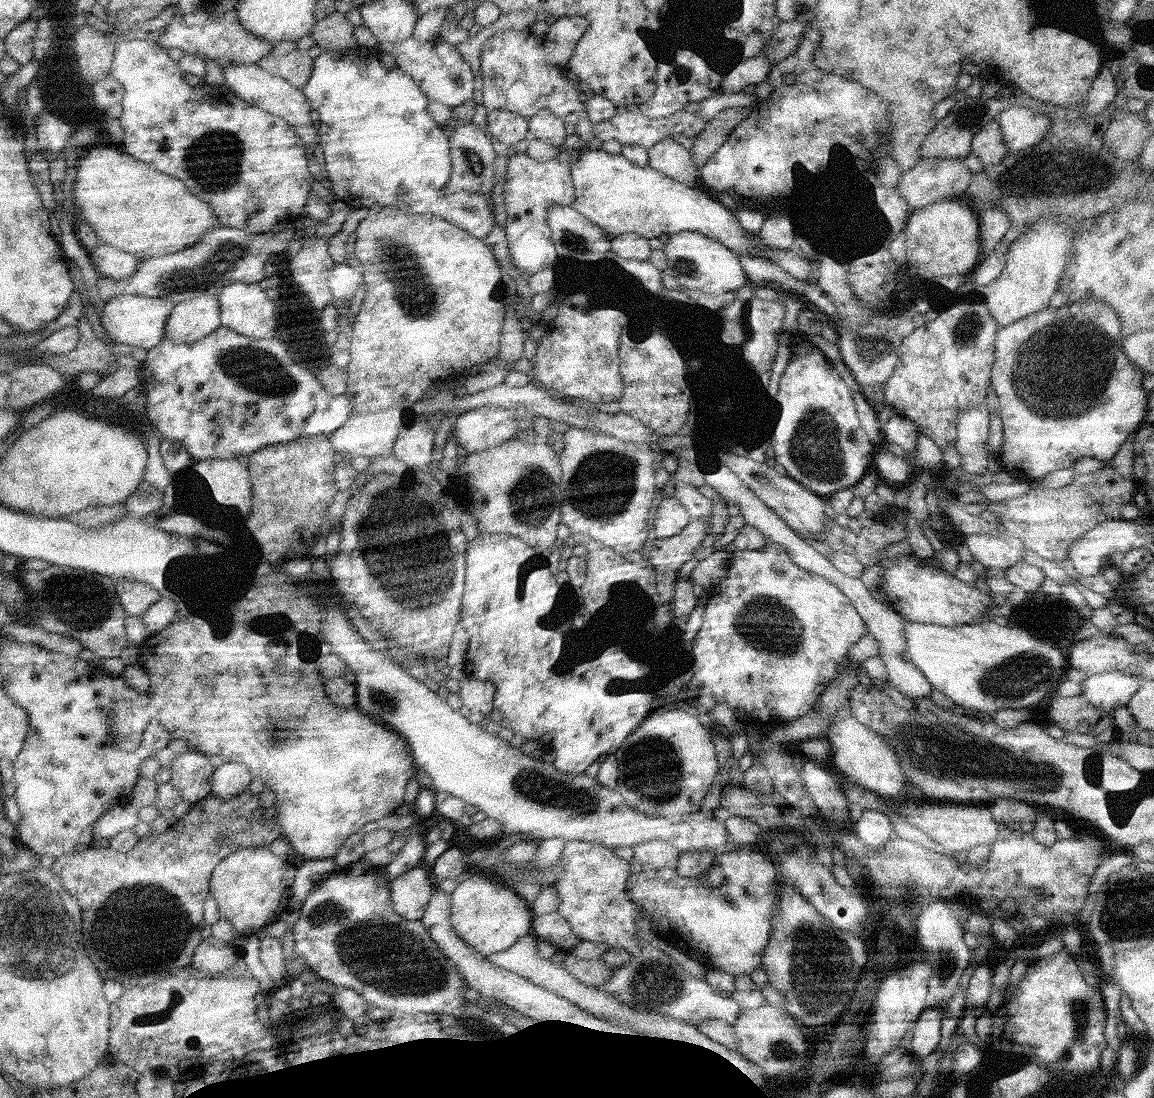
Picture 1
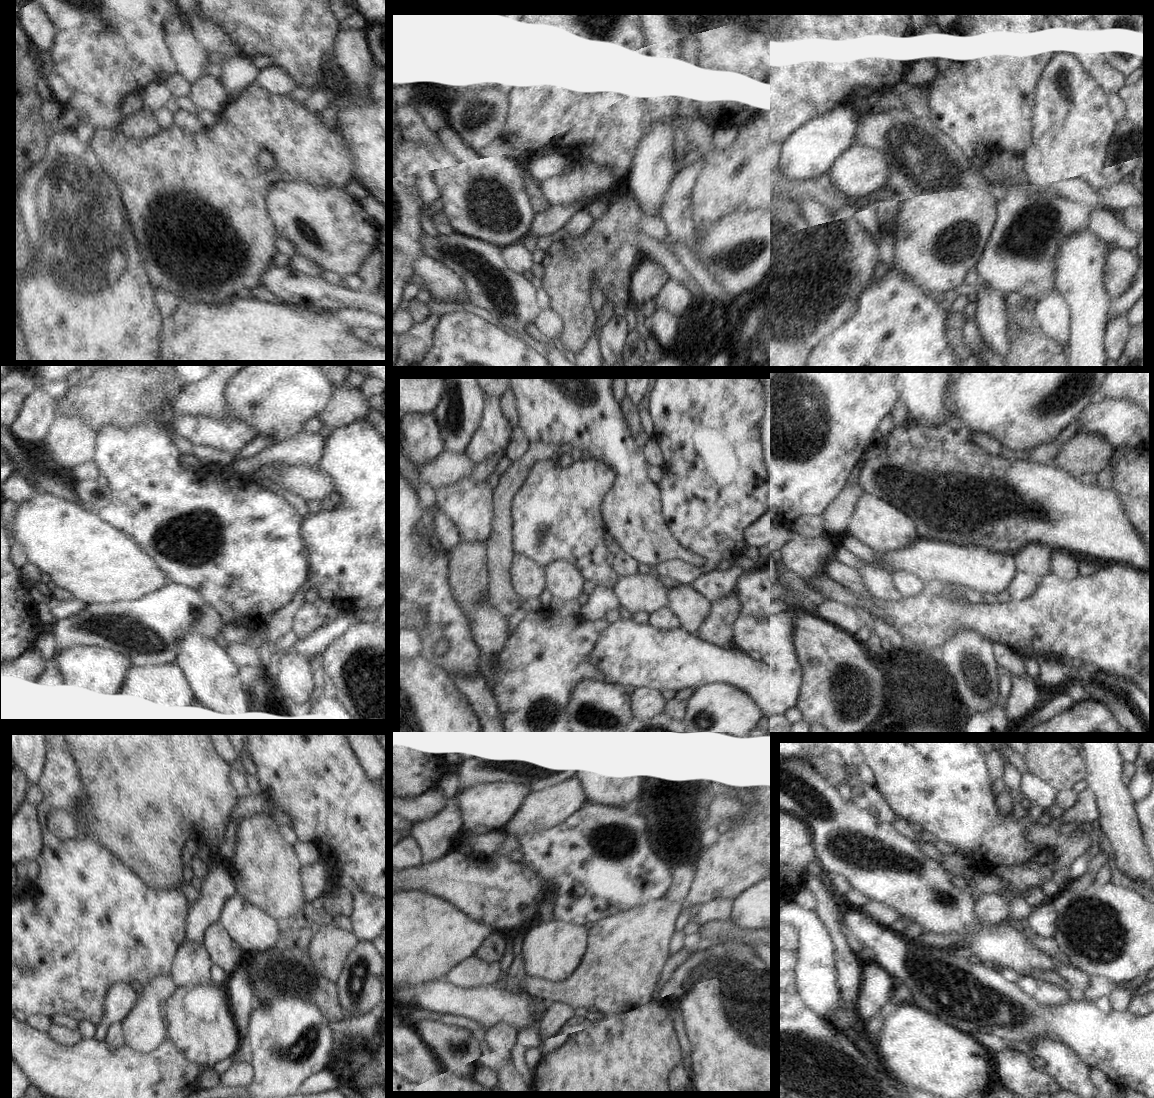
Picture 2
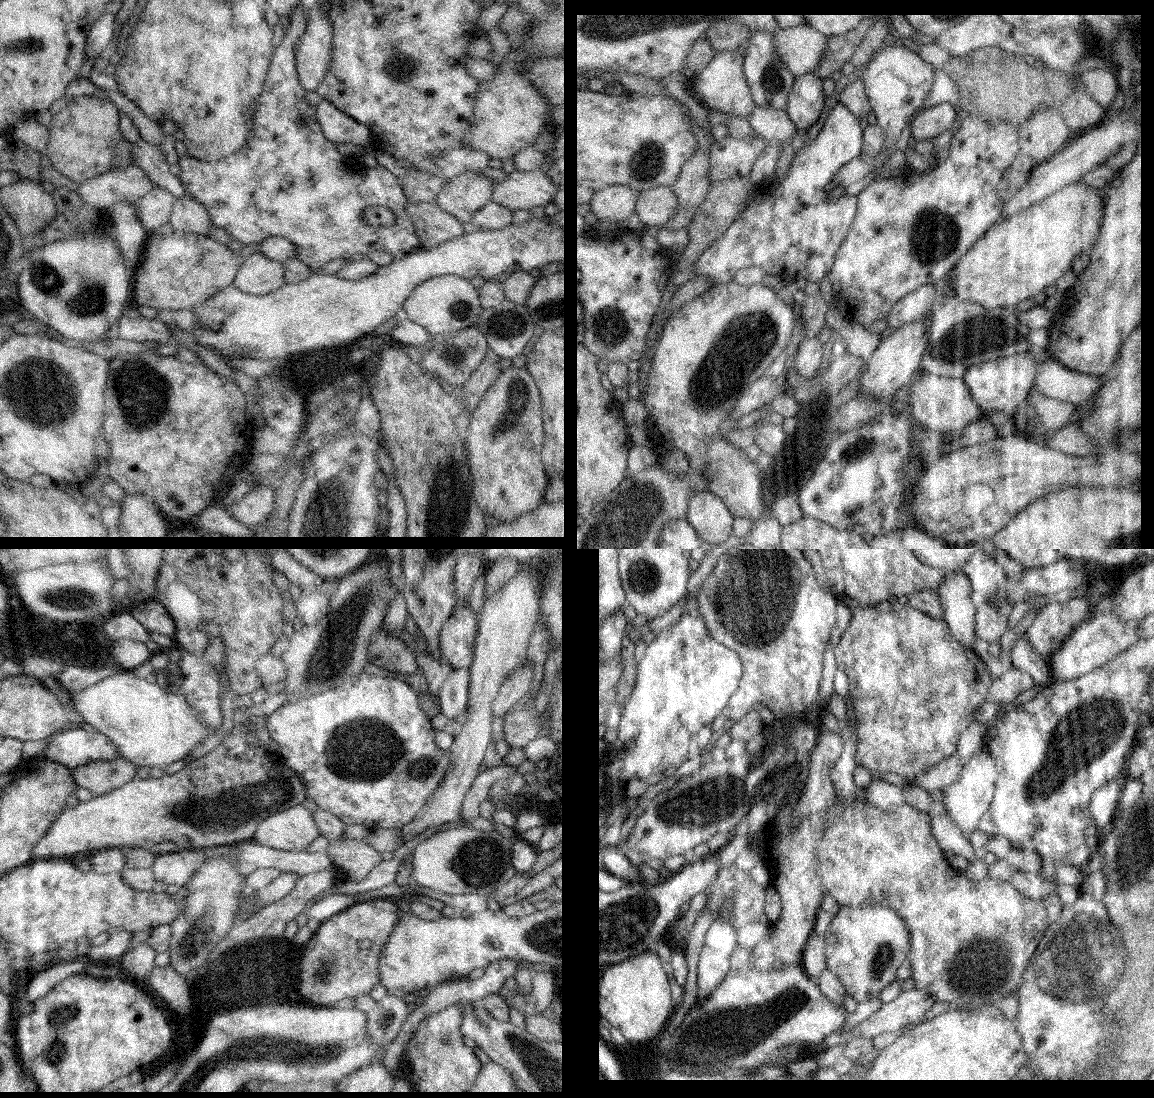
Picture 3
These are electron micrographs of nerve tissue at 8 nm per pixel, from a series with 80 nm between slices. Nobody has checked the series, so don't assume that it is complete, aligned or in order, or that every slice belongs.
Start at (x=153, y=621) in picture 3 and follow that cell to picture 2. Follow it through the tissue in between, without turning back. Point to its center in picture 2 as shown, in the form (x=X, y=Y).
(x=647, y=279)

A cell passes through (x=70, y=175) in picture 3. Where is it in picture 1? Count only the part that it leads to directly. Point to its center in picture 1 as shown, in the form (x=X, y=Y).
(x=897, y=31)

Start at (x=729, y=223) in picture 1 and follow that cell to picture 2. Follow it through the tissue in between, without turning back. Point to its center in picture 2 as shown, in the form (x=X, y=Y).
(x=90, y=1076)

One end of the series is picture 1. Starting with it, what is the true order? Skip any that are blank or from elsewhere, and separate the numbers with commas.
1, 2, 3

